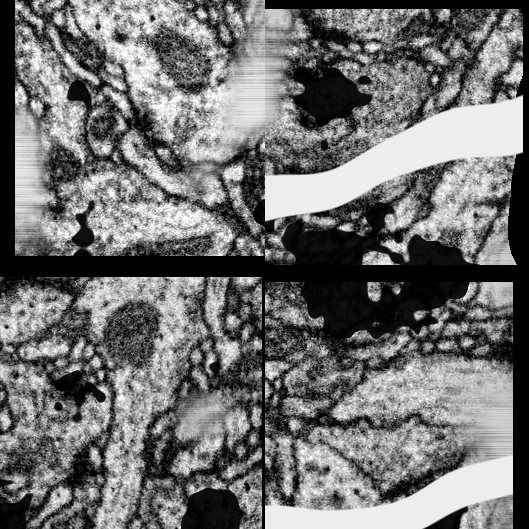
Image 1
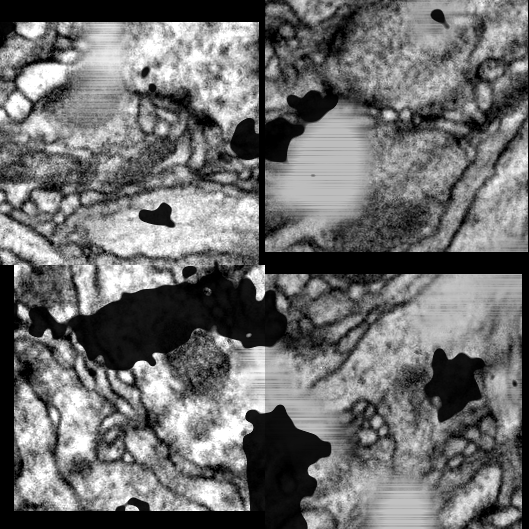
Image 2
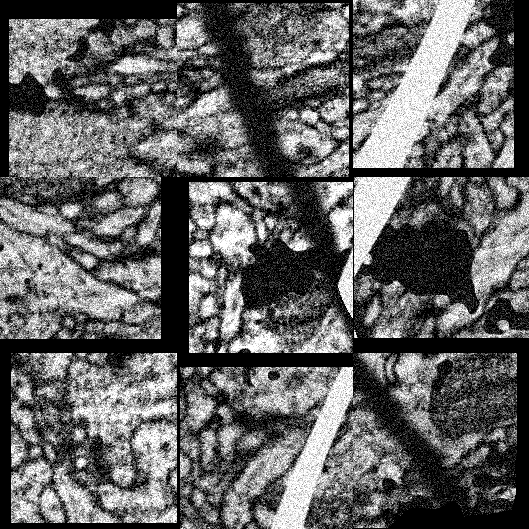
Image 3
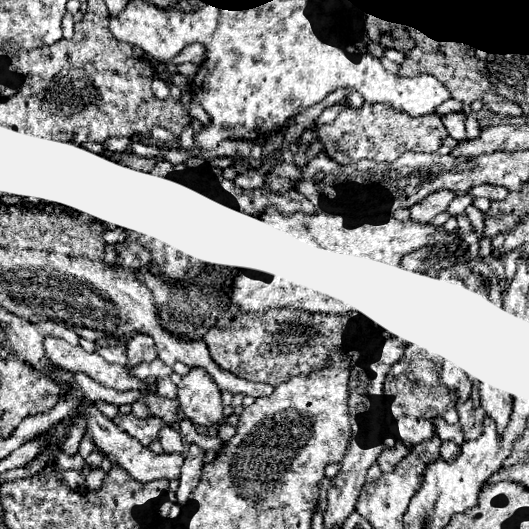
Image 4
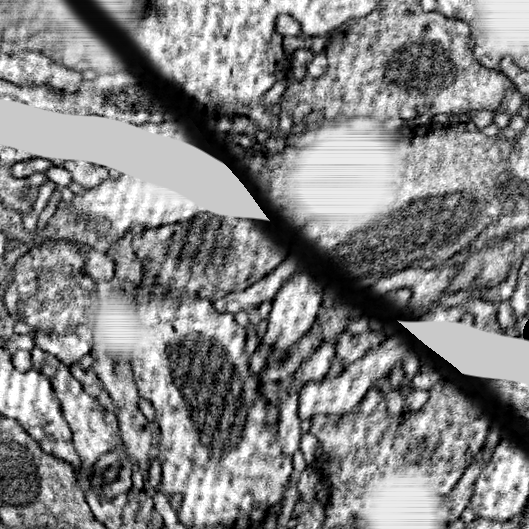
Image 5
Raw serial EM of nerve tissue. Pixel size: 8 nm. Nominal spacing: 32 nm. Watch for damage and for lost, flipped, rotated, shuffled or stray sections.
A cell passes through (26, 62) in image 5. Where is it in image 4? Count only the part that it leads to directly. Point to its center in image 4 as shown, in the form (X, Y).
(513, 139)

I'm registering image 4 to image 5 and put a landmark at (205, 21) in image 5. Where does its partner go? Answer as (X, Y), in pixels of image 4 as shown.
(278, 46)

